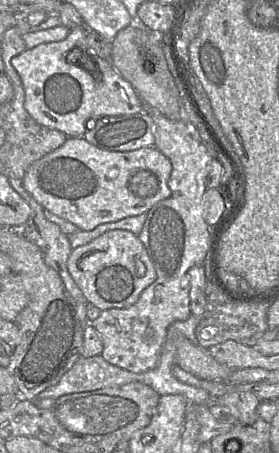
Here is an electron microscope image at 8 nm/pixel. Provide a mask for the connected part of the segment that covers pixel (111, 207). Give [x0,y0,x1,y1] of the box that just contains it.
[23,137,172,230]

